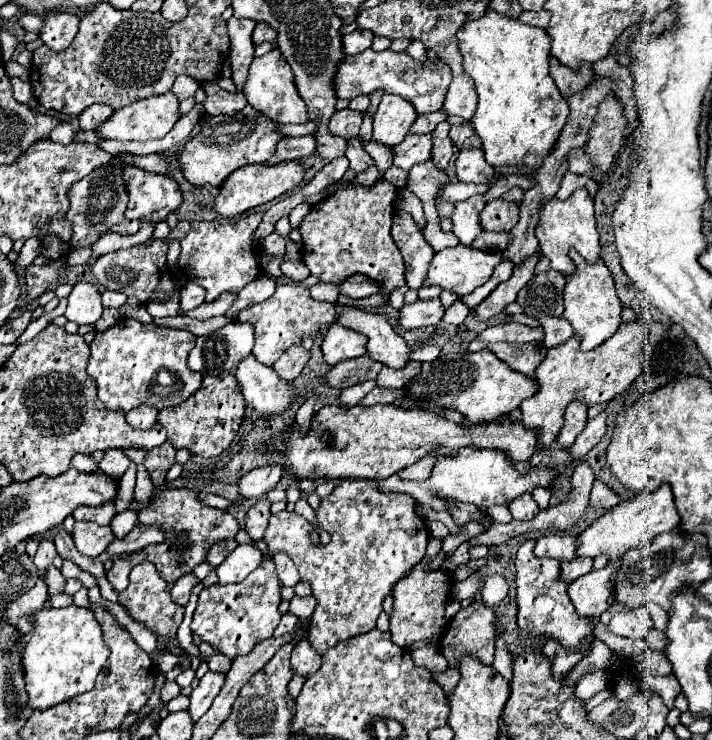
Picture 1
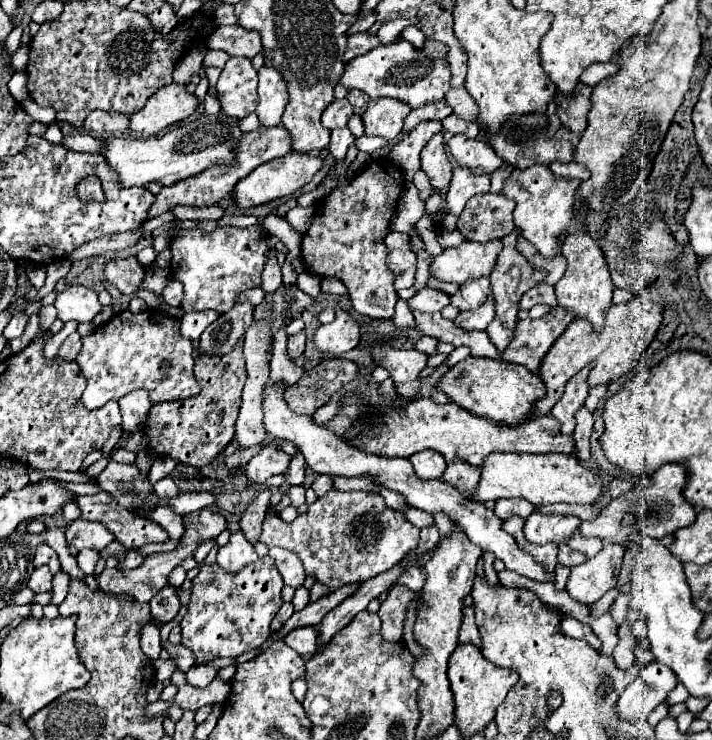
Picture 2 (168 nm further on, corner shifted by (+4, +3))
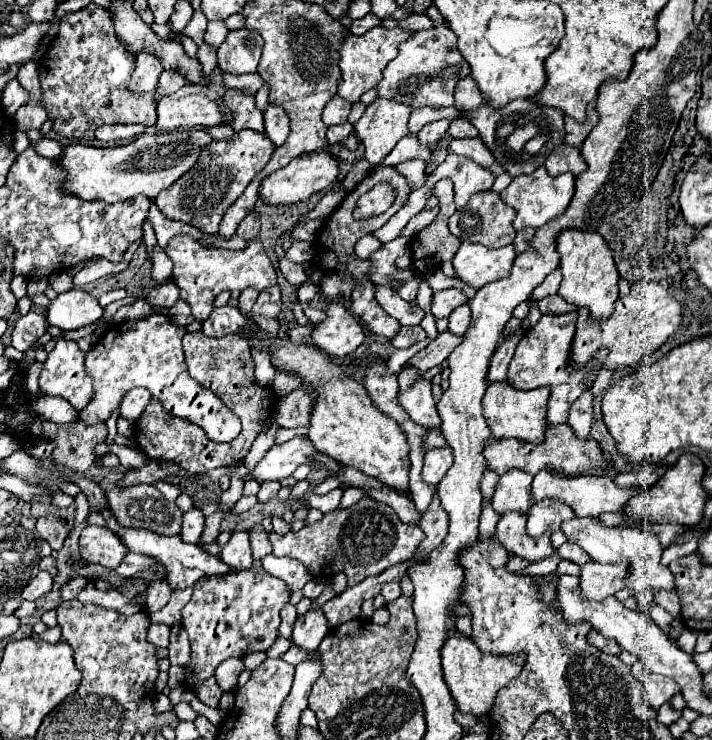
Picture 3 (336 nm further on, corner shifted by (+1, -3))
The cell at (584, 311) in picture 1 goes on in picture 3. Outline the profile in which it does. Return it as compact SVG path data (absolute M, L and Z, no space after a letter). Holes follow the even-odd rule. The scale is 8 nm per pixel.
M563 231L557 239L557 251L561 255L559 269L563 273L563 281L559 287L559 295L575 305L575 307L587 307L591 311L591 321L603 323L613 313L613 303L619 297L619 273L615 269L613 253L603 241L599 233L591 231Z

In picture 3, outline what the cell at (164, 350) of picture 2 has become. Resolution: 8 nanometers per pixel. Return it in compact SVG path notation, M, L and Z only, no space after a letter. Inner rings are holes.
M153 313L141 321L125 321L111 323L93 349L85 355L87 373L93 379L93 399L85 409L81 409L81 419L87 425L95 425L105 421L119 405L127 391L135 387L145 387L157 399L167 413L189 419L203 427L203 431L213 441L231 441L241 431L241 423L231 409L213 395L213 391L201 387L195 379L191 379L181 339L185 335L185 327L175 325L167 315Z

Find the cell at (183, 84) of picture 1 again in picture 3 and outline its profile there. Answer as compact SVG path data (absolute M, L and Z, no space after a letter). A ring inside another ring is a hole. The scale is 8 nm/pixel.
M195 11L193 19L189 21L189 25L187 25L181 33L183 33L183 35L189 35L197 45L201 45L201 43L203 43L205 29L207 29L207 17L205 17L201 11Z

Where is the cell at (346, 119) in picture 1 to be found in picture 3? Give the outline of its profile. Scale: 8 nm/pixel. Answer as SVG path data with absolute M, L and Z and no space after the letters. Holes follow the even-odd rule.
M335 95L335 97L325 105L325 109L323 109L323 121L325 121L325 125L331 127L331 125L345 123L347 117L349 117L349 113L351 113L351 107L353 107L353 105L351 105L349 101L345 101L345 99L341 99L339 95Z

